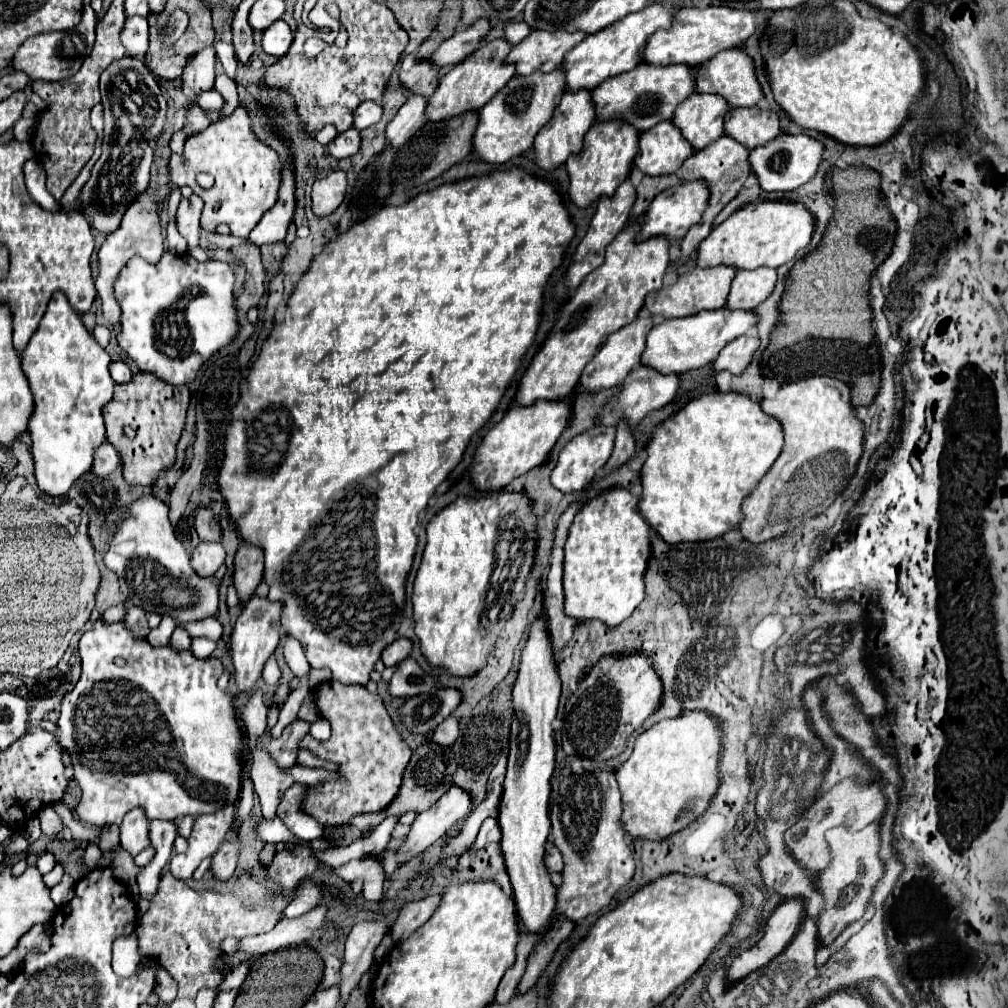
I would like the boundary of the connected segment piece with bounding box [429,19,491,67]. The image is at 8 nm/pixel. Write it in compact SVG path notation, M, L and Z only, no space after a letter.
M481 19L473 27L469 27L467 31L457 31L451 39L443 41L435 49L435 53L429 57L429 61L437 67L455 65L455 63L463 61L471 51L475 51L479 47L479 41L487 35L489 27L491 27L489 21Z

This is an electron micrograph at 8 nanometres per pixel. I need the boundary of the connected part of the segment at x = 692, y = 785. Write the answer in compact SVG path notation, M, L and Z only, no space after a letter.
M683 711L675 719L663 719L635 739L631 757L617 769L617 783L623 795L621 825L623 831L635 839L659 841L665 839L689 823L693 823L709 807L711 797L719 787L717 767L721 761L723 731L715 717L699 711Z

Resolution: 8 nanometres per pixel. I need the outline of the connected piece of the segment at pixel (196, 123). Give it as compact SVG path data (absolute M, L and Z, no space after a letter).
M195 103L189 111L187 111L187 117L185 117L187 121L185 121L185 133L187 135L193 135L193 133L199 133L199 131L203 131L211 121L205 117L205 113L199 109L199 105Z

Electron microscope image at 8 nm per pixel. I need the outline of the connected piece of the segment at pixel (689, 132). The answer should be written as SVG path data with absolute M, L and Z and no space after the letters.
M693 93L675 109L671 121L681 129L685 141L689 141L695 151L701 151L723 135L723 121L729 109L731 105L719 95Z

